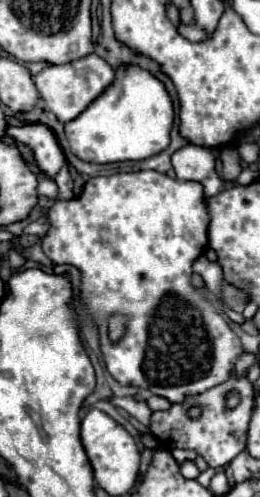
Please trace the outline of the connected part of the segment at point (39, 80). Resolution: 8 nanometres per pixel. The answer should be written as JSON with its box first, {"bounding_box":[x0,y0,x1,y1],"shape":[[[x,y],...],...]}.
{"bounding_box":[34,54,114,124],"shape":[[[88,54],[80,60],[62,64],[62,66],[46,66],[34,76],[34,84],[40,92],[40,98],[46,110],[54,112],[56,118],[64,124],[74,120],[92,100],[96,100],[110,84],[114,82],[114,70],[108,62],[104,62],[98,54]]]}

